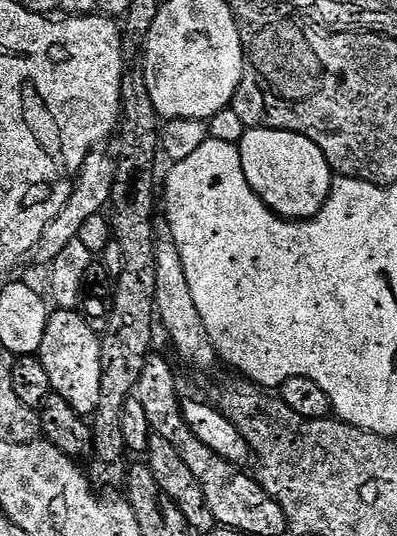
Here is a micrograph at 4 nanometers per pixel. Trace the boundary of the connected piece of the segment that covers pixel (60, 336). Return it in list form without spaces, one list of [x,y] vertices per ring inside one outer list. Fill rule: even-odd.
[[[55,309],[47,317],[45,333],[38,351],[39,362],[48,372],[52,392],[63,399],[78,414],[92,416],[98,409],[103,375],[101,337],[95,333],[78,310]]]

